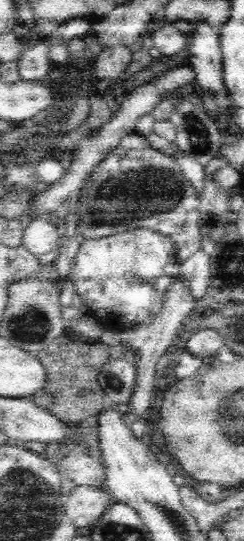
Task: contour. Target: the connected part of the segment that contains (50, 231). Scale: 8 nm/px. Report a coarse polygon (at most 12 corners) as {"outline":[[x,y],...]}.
{"outline":[[50,219],[25,222],[22,245],[39,257],[57,249],[60,235]]}

